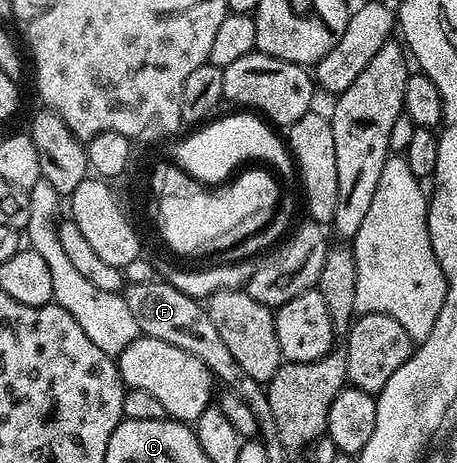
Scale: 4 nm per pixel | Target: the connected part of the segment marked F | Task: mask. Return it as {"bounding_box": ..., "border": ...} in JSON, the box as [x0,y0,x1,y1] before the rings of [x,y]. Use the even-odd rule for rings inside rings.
{"bounding_box":[122,280,274,428],"border":[[[155,280],[146,284],[132,284],[129,283],[122,292],[122,297],[127,302],[127,307],[133,313],[134,318],[138,321],[138,326],[141,333],[152,339],[163,340],[168,344],[173,344],[174,347],[182,348],[183,351],[190,352],[191,355],[196,356],[204,363],[213,374],[213,377],[220,383],[224,384],[225,389],[234,392],[239,399],[243,400],[246,408],[254,415],[254,420],[258,421],[260,427],[264,428],[272,426],[274,422],[274,414],[270,409],[270,400],[268,398],[267,389],[261,382],[251,379],[249,375],[241,367],[234,356],[230,353],[230,348],[222,341],[222,336],[216,331],[214,324],[211,323],[210,316],[207,309],[195,298],[186,296],[178,288],[167,282],[167,280]]]}

